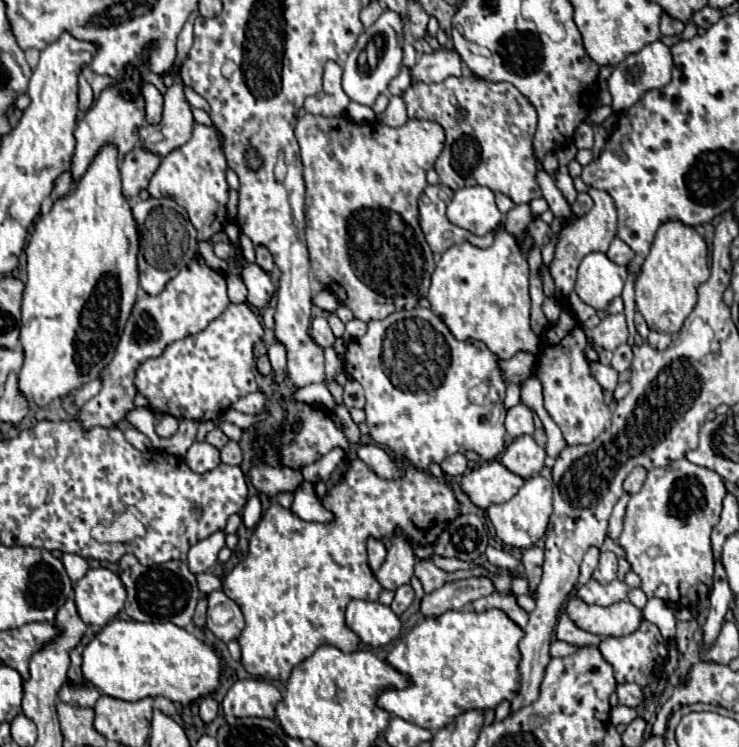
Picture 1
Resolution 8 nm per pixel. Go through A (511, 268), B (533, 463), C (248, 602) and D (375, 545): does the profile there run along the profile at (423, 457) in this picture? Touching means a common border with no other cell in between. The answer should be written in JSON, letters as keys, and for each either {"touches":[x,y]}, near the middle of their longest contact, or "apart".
{"A":{"touches":[463,340]},"B":{"touches":[503,450]},"C":{"touches":[414,467]},"D":"apart"}

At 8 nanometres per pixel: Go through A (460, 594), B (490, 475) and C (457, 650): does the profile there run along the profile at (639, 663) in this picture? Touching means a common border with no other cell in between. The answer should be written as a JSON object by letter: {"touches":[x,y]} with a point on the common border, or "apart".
{"A":"apart","B":"apart","C":"apart"}

